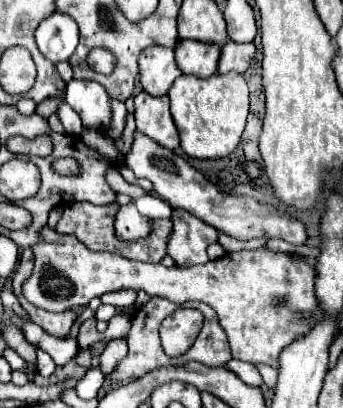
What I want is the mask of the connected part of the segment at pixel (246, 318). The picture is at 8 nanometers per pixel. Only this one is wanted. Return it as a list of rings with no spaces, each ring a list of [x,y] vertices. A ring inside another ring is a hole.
[[[43,227],[39,241],[31,247],[35,253],[35,267],[33,275],[23,283],[23,295],[29,303],[37,303],[45,311],[65,311],[73,307],[85,307],[93,297],[99,297],[109,291],[119,289],[143,289],[149,295],[167,297],[173,303],[185,303],[185,301],[203,301],[209,307],[215,309],[221,327],[225,329],[231,345],[231,353],[235,359],[247,361],[247,363],[265,363],[273,369],[277,369],[277,357],[279,353],[293,341],[305,337],[307,331],[311,331],[325,313],[321,311],[321,305],[315,297],[315,271],[313,265],[309,265],[303,257],[295,259],[291,253],[279,253],[271,251],[269,247],[253,249],[253,251],[237,251],[227,253],[221,259],[209,261],[205,265],[195,267],[163,267],[161,263],[139,263],[129,261],[117,253],[95,253],[89,251],[83,243],[79,243],[73,235],[61,235],[51,227]],[[279,297],[287,297],[287,303],[279,303]]]

